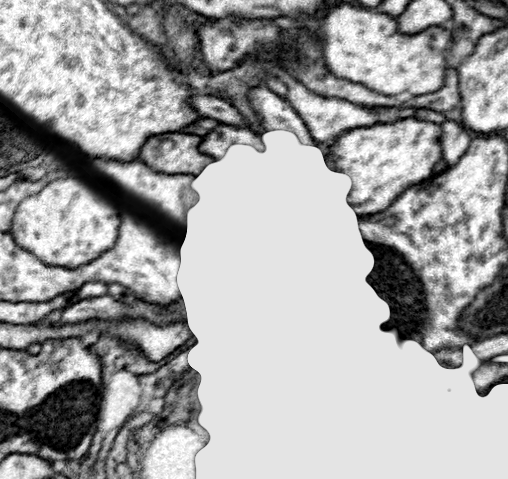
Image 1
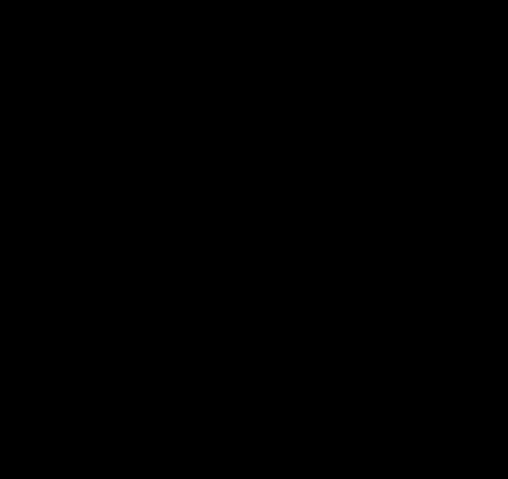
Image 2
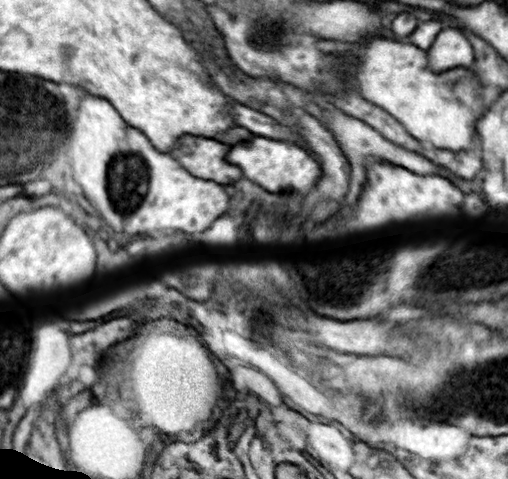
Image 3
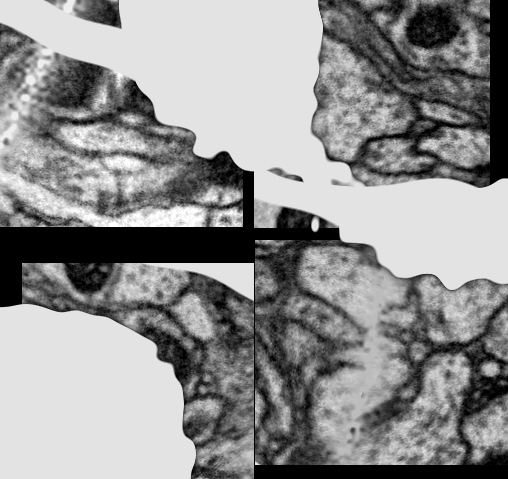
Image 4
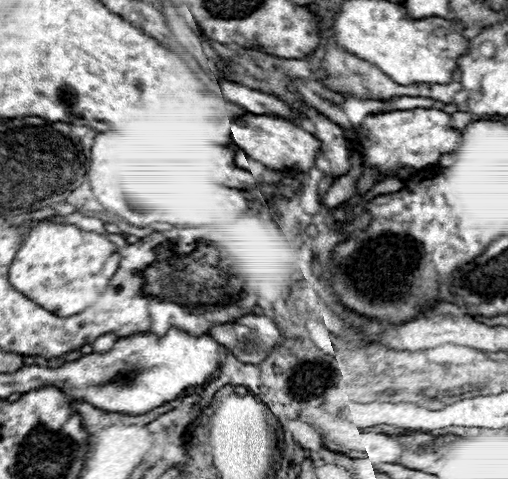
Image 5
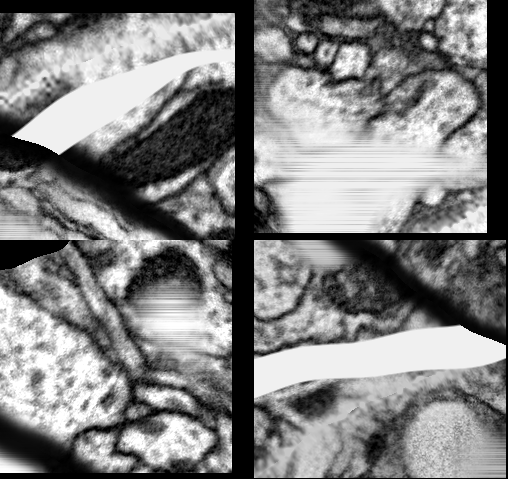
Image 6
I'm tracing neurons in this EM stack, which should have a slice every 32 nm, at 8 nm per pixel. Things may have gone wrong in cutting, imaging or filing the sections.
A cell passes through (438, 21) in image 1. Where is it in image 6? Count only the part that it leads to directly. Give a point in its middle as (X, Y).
(351, 60)

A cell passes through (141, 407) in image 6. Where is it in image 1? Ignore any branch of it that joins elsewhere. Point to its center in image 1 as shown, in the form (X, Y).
(201, 128)

